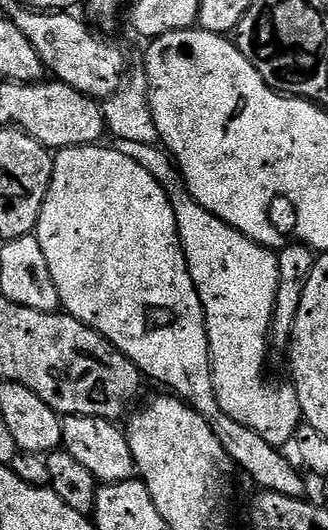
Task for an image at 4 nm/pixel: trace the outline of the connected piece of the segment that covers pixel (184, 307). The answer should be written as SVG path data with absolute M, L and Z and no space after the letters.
M104 144L72 146L68 150L59 151L52 163L52 183L48 189L46 200L42 204L42 212L34 233L38 244L42 244L42 252L46 255L46 264L50 264L50 276L54 276L54 288L58 288L61 307L67 313L75 316L82 324L94 328L106 340L113 342L140 369L140 373L145 379L153 378L154 381L161 382L164 385L161 387L174 392L175 397L184 399L189 406L194 407L210 424L214 436L218 436L218 442L222 444L222 448L226 448L232 465L236 467L237 471L244 473L245 470L263 491L290 496L291 498L305 497L304 478L300 475L300 472L302 473L301 467L295 461L292 463L284 455L285 451L281 447L266 444L266 440L262 440L262 436L258 436L258 432L250 432L250 428L246 428L246 424L238 424L238 420L230 420L230 416L226 416L226 412L222 412L222 408L218 404L218 396L212 391L212 361L210 360L202 300L198 296L196 285L188 271L186 256L184 255L184 243L180 240L178 224L176 223L176 213L162 183L154 180L154 176L150 176L150 172L146 172L146 168L142 168L142 164L134 164L134 160L130 160L130 156L122 156L122 152L118 152L114 148L108 147L107 150Z

